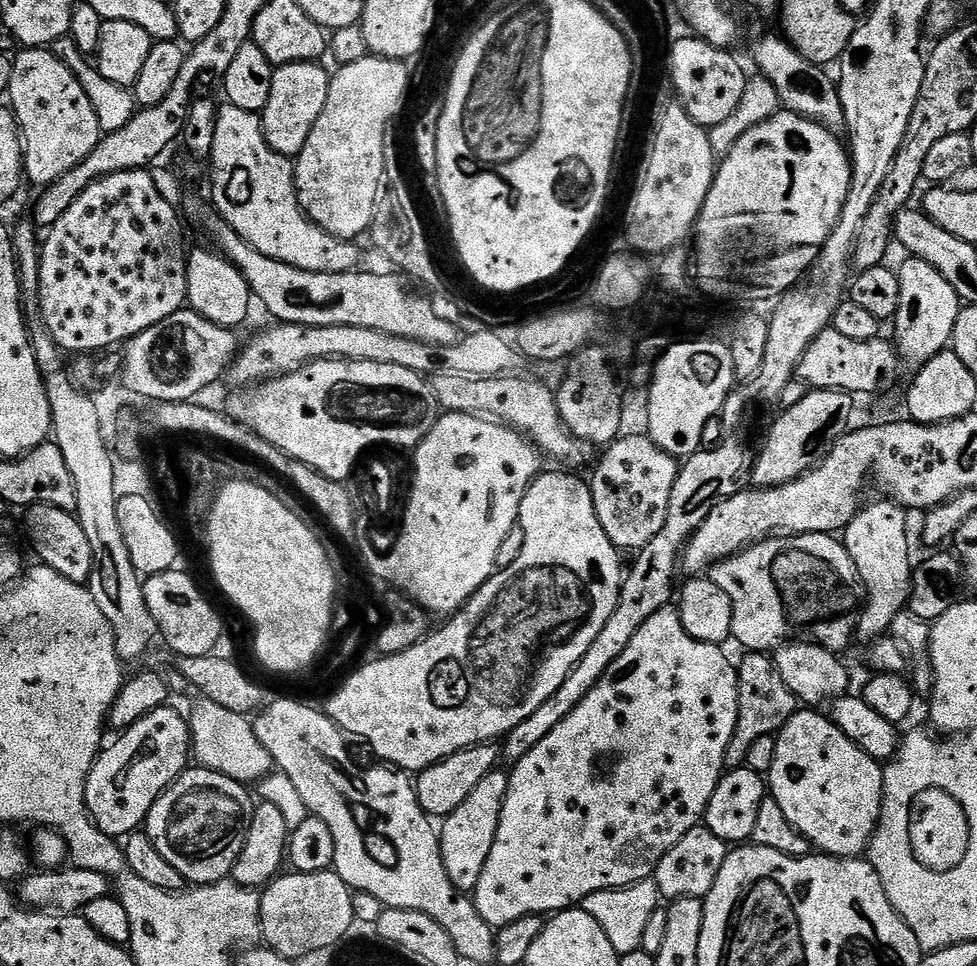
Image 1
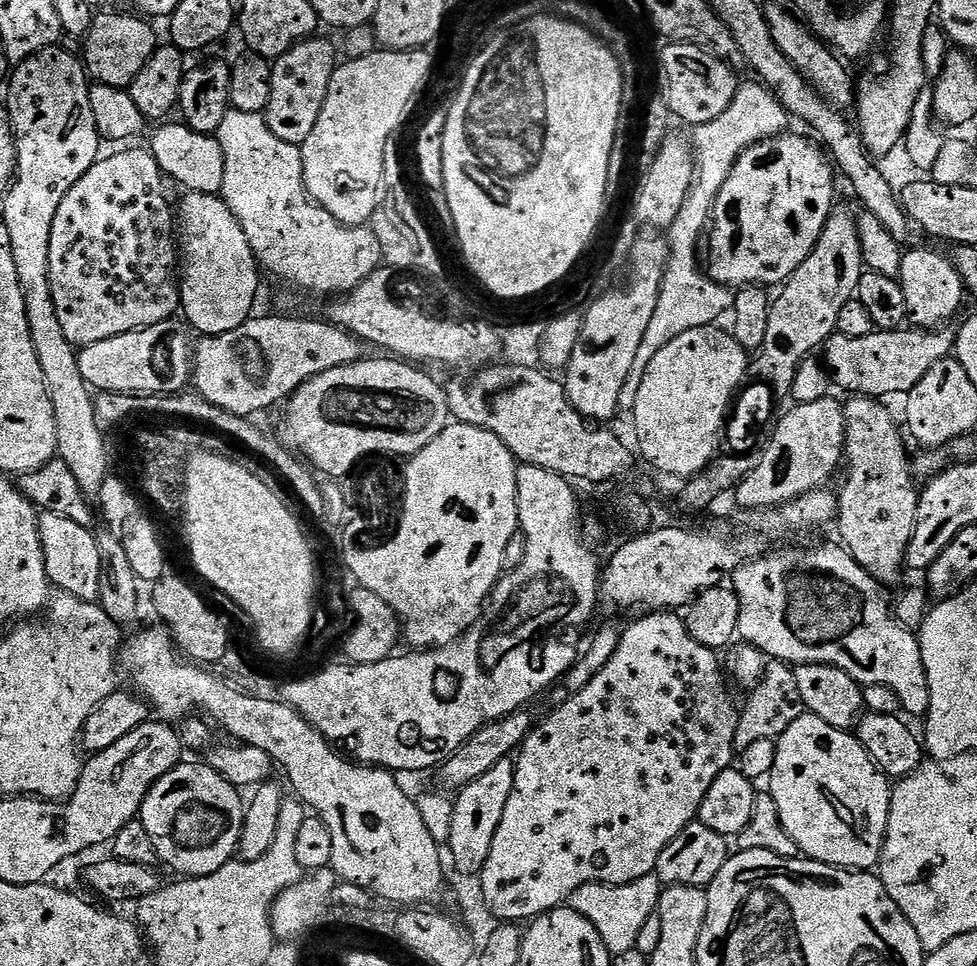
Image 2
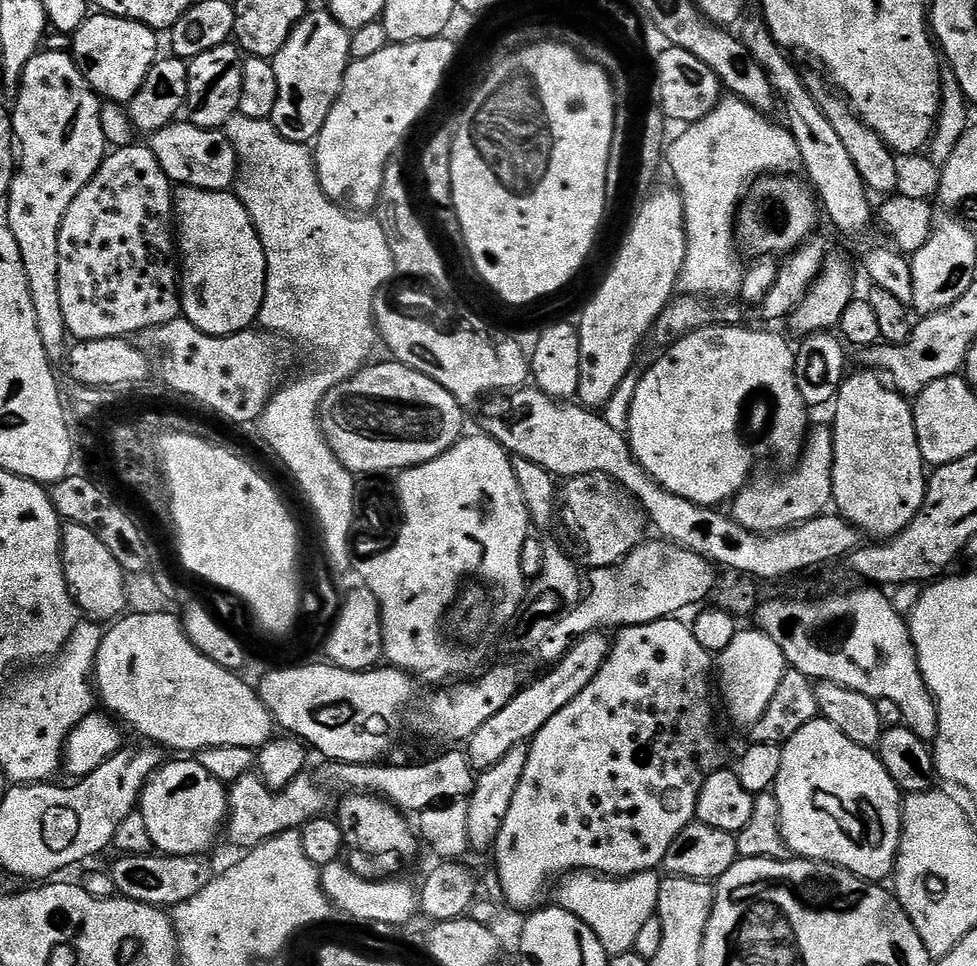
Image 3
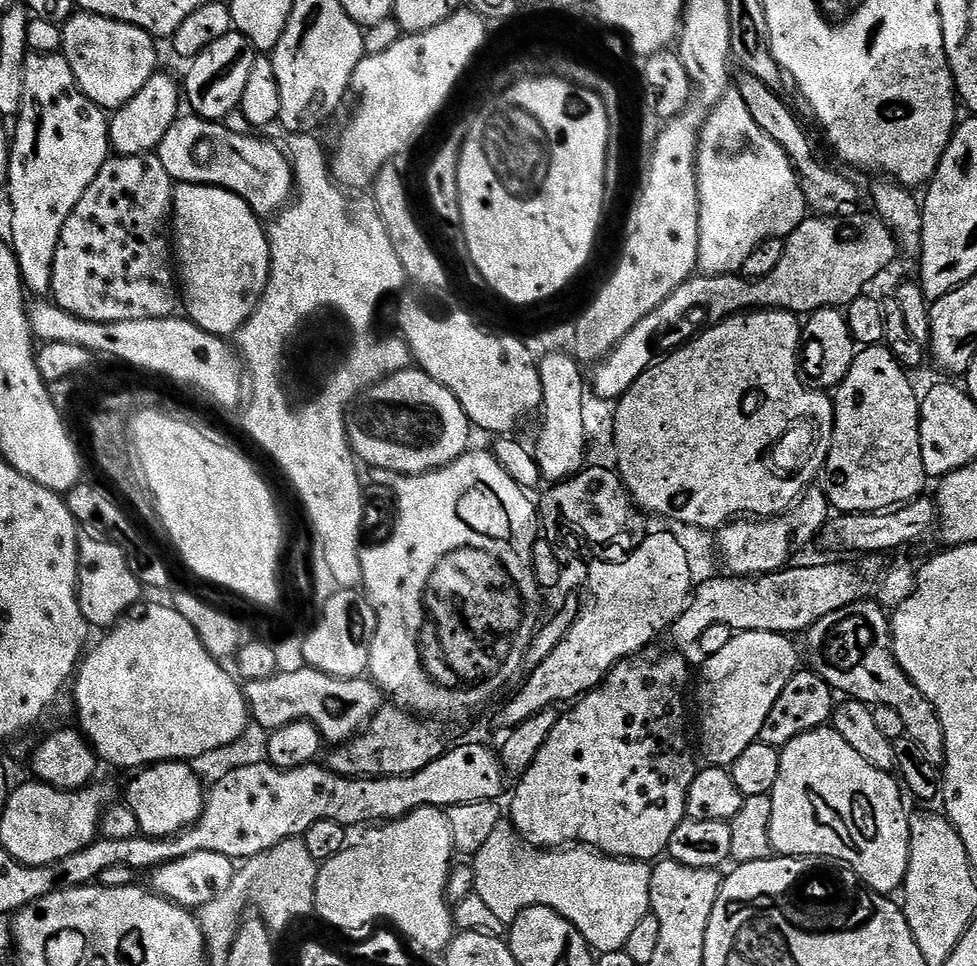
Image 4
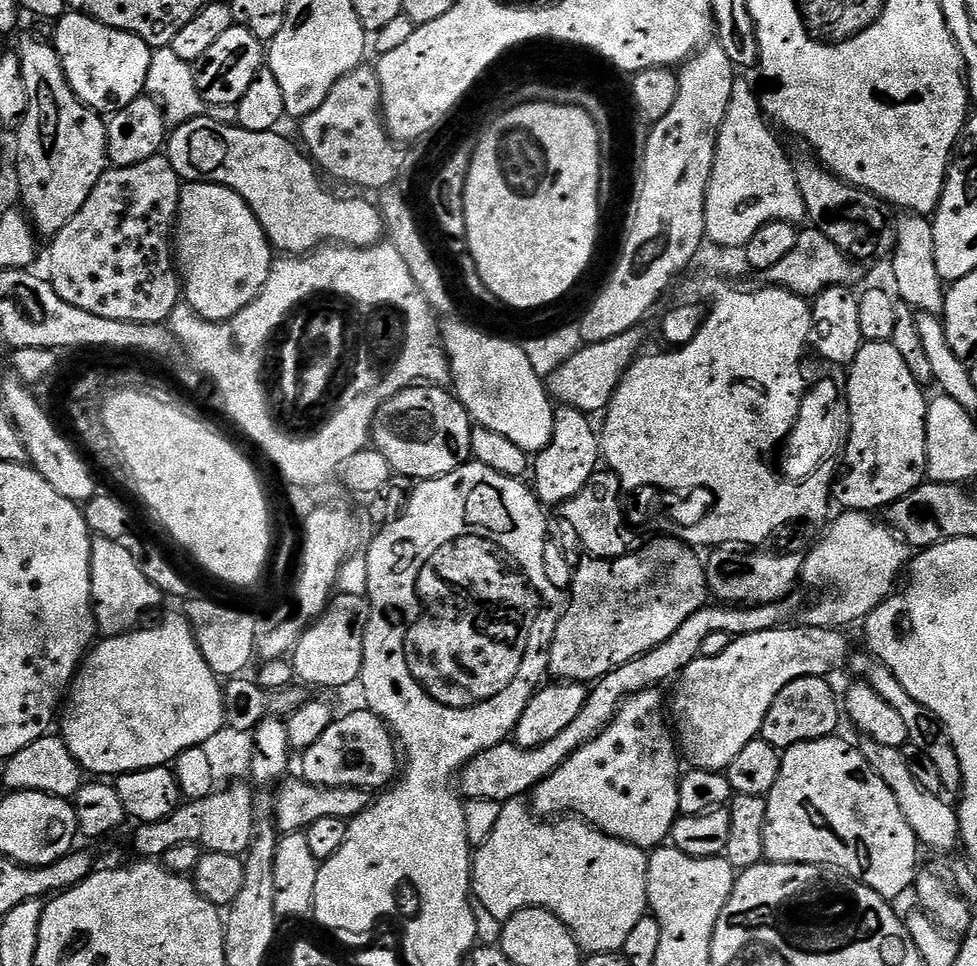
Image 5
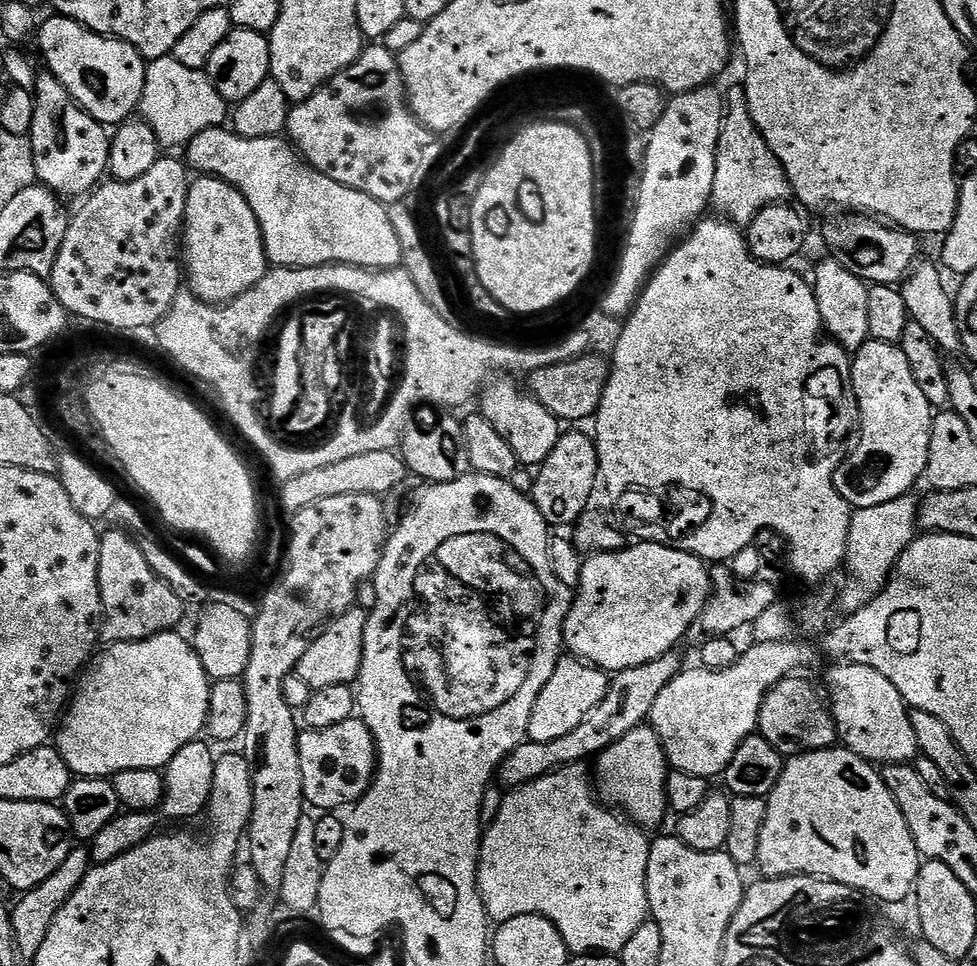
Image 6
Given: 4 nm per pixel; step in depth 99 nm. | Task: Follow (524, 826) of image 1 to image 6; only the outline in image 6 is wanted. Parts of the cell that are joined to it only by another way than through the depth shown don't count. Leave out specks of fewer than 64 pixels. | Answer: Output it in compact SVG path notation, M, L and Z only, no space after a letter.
M641 726L630 730L626 738L618 738L614 746L610 746L605 752L595 757L595 764L594 780L598 785L599 795L609 805L623 810L627 819L632 823L639 824L645 830L653 830L652 828L658 827L663 822L664 815L669 815L668 774L670 765L662 742L652 727Z

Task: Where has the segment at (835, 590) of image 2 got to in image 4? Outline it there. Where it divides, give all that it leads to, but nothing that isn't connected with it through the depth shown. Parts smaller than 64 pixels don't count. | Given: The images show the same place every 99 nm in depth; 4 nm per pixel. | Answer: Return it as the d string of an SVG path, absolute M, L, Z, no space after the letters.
M875 599L859 600L849 608L843 608L834 614L826 614L826 618L822 618L813 628L808 629L806 639L808 639L807 663L809 660L812 663L809 665L833 690L837 693L844 692L840 694L853 700L861 700L869 706L894 710L898 718L902 718L907 739L918 742L922 750L926 750L926 758L930 758L930 762L934 762L936 768L943 769L946 738L942 722L932 703L918 690L918 686L914 686L914 682L896 661L896 656L892 653L892 626L889 613L881 608Z

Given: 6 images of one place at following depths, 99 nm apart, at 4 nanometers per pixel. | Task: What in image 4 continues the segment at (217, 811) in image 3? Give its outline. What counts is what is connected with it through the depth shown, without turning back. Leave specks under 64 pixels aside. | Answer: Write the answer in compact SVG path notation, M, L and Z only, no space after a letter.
M165 760L162 764L154 764L137 771L136 776L128 784L128 797L126 803L130 810L134 810L134 818L138 818L138 826L145 836L175 836L189 828L202 814L206 799L206 784L200 778L191 763L178 760Z

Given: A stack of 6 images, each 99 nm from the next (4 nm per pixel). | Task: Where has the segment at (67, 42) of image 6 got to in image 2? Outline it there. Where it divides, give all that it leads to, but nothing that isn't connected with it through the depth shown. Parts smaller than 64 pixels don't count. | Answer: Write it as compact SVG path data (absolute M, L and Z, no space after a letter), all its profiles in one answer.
M108 12L105 16L97 15L90 30L83 37L82 63L95 83L125 90L131 89L134 78L138 78L142 66L146 66L146 62L156 51L158 41L155 30L148 25L151 23L139 15L131 15L123 16L120 12Z

